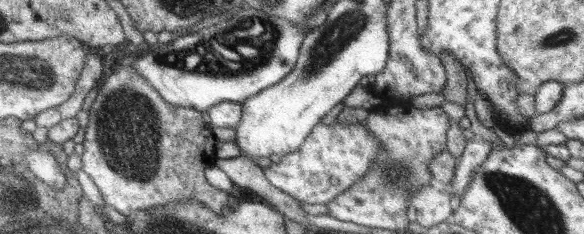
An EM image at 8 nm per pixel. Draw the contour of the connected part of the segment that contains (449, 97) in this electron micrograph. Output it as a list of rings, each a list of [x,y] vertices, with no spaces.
[[[443,52],[439,58],[441,58],[443,70],[445,70],[443,98],[445,98],[445,102],[451,102],[451,104],[457,104],[463,108],[467,104],[467,74],[463,70],[463,64],[459,64],[457,58],[453,58],[447,52]]]

